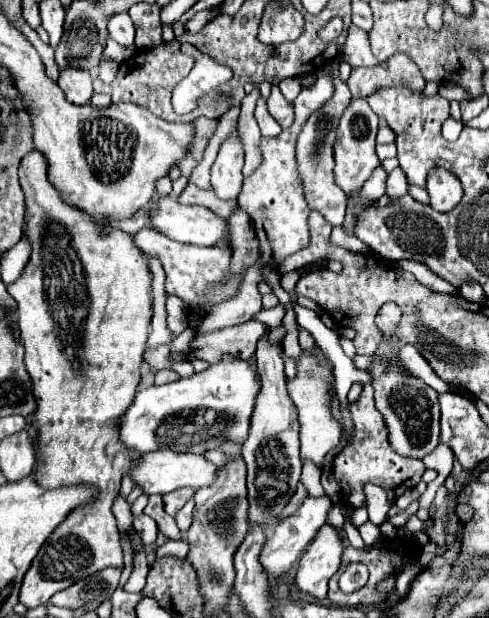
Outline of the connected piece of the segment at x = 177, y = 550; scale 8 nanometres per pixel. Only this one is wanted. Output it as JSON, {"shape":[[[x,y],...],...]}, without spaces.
{"shape":[[[182,537],[182,539],[170,539],[164,547],[160,547],[156,551],[156,557],[164,557],[164,555],[186,557],[186,553],[188,553],[188,541],[186,541],[186,537]]]}

